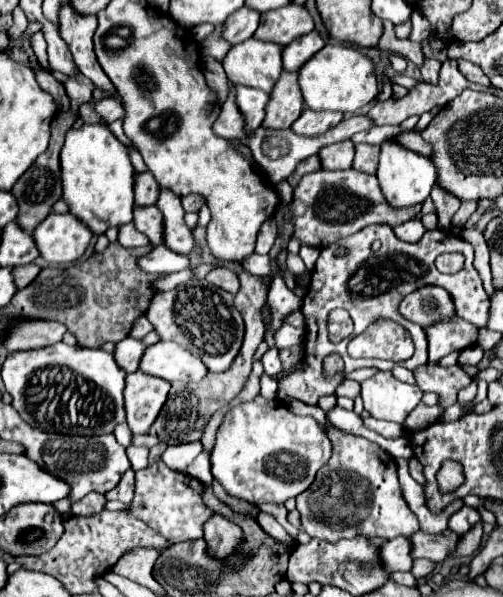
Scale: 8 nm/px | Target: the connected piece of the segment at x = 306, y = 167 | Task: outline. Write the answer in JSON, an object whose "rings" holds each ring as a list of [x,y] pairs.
{"rings":[[[314,154],[314,156],[310,156],[310,160],[304,160],[302,164],[298,164],[298,168],[292,172],[292,176],[288,178],[288,184],[292,186],[292,188],[296,188],[296,184],[300,182],[300,178],[304,176],[304,174],[310,174],[310,172],[316,172],[316,170],[320,170],[322,168],[322,164],[320,164],[320,158]]]}

